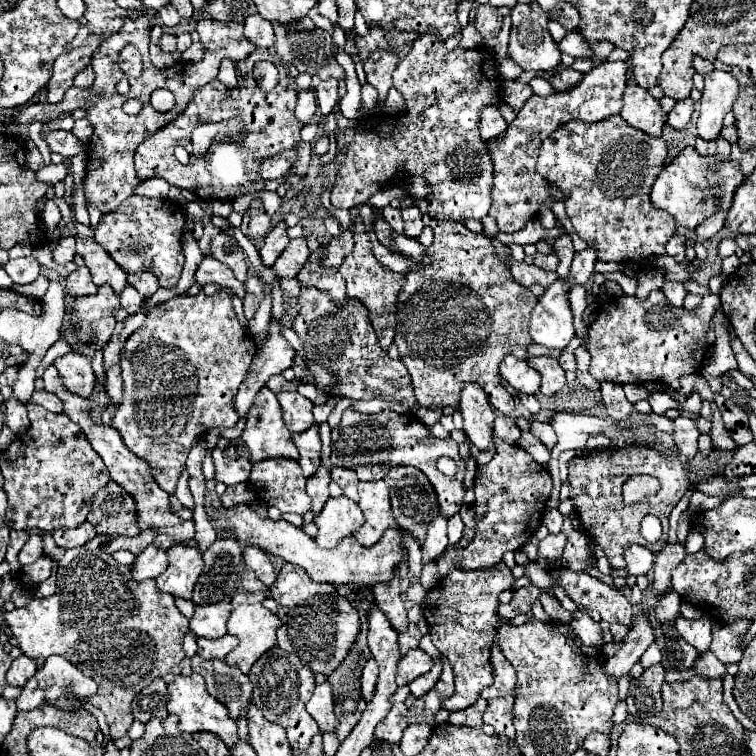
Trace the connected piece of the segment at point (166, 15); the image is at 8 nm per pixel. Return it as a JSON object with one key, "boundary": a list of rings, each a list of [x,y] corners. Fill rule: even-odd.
{"boundary":[[[171,5],[163,7],[157,15],[159,15],[159,23],[161,23],[161,25],[165,25],[165,27],[175,27],[175,25],[179,23],[179,19],[181,19],[181,17],[179,17],[179,13],[177,13]]]}

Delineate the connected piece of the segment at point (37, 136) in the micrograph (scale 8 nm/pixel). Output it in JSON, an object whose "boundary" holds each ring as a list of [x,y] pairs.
{"boundary":[[[35,122],[32,123],[29,127],[29,138],[36,144],[37,148],[39,149],[45,166],[50,165],[51,162],[51,151],[47,146],[47,143],[41,137],[42,133],[42,123]]]}

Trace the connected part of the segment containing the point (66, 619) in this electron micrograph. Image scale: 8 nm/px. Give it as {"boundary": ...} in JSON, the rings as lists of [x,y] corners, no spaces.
{"boundary":[[[81,547],[81,549],[69,549],[69,551],[65,551],[65,555],[59,559],[59,583],[57,583],[57,593],[55,595],[51,595],[51,597],[45,597],[45,599],[31,599],[25,607],[21,607],[21,609],[13,609],[13,611],[5,611],[3,613],[3,619],[5,619],[5,623],[9,625],[9,629],[11,629],[11,633],[13,633],[13,637],[17,639],[17,645],[21,647],[21,651],[27,655],[27,657],[31,657],[31,659],[47,659],[49,655],[61,655],[61,657],[65,657],[67,661],[71,661],[73,665],[77,665],[85,675],[89,675],[89,677],[93,677],[99,685],[101,685],[101,703],[93,703],[93,705],[97,705],[103,713],[105,713],[105,717],[107,717],[107,723],[109,723],[109,739],[119,739],[119,737],[125,737],[125,733],[127,733],[127,729],[131,727],[131,723],[133,723],[133,715],[131,715],[131,701],[133,701],[133,697],[141,691],[141,689],[145,689],[155,677],[161,677],[161,679],[165,679],[165,681],[171,681],[177,673],[179,673],[179,663],[183,661],[183,653],[181,653],[181,641],[183,641],[183,637],[185,637],[185,633],[187,633],[187,629],[189,629],[189,619],[175,607],[175,597],[173,595],[169,595],[169,593],[161,593],[157,587],[155,587],[155,579],[145,579],[145,581],[141,581],[141,583],[135,583],[135,581],[131,581],[129,579],[129,567],[131,565],[121,565],[121,563],[117,563],[111,555],[107,555],[107,553],[103,553],[103,551],[99,551],[99,553],[93,553],[93,551],[89,551],[89,549],[85,549],[85,547]]]}

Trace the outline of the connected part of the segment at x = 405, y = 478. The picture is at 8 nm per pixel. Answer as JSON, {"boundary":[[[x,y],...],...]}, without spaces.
{"boundary":[[[393,467],[389,469],[389,473],[385,475],[385,483],[389,485],[389,493],[391,493],[391,509],[393,509],[393,517],[397,519],[399,527],[413,533],[415,539],[419,541],[419,545],[423,545],[427,529],[431,525],[431,521],[439,515],[439,505],[437,505],[437,493],[435,489],[429,485],[429,479],[415,467]]]}

